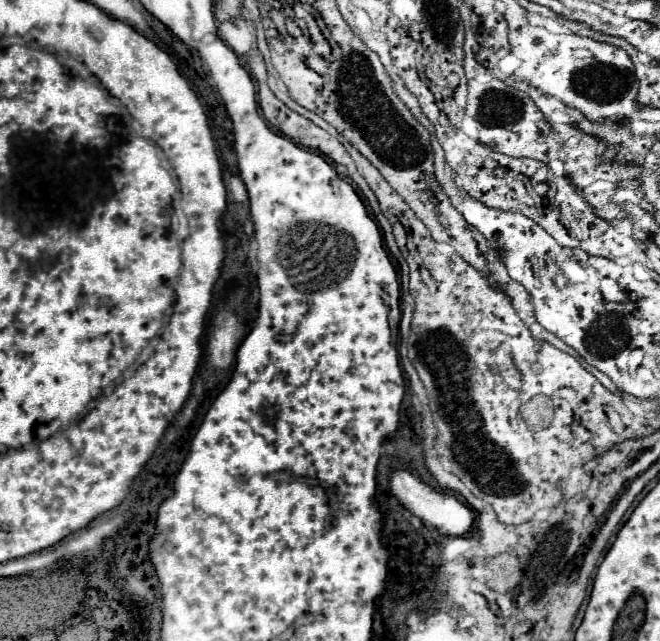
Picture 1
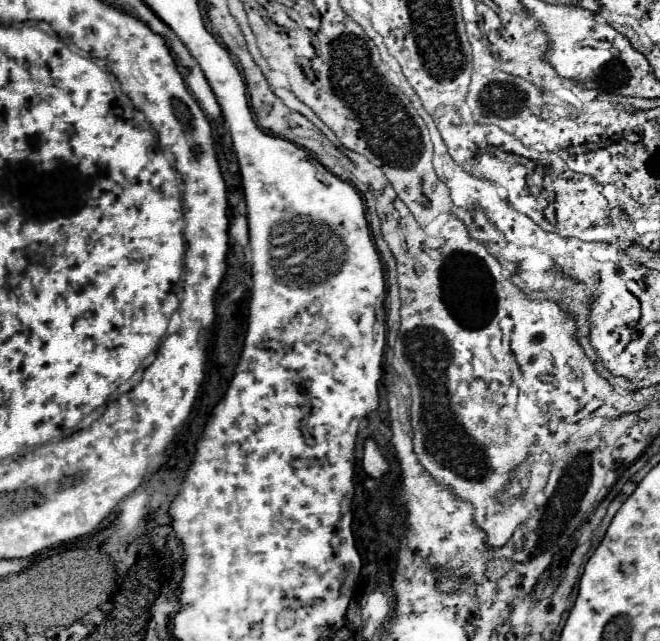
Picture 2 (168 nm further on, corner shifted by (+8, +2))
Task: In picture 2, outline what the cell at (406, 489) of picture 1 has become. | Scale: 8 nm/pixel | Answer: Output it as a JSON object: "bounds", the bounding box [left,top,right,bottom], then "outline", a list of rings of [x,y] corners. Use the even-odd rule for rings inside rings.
{"bounds":[361,438,389,478],"outline":[[[367,438],[365,444],[363,444],[361,466],[363,466],[363,470],[365,470],[369,476],[373,476],[373,478],[381,478],[381,476],[389,470],[387,460],[383,458],[383,454],[379,452],[377,444],[375,444],[371,438]]]}

